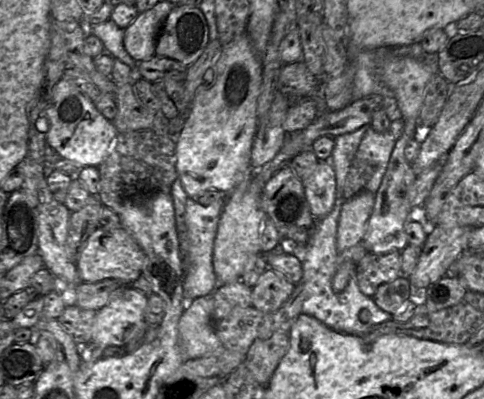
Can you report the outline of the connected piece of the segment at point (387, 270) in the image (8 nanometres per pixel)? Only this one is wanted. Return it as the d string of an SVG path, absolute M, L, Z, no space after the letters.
M399 251L365 253L356 265L355 278L360 291L372 297L381 284L391 282L401 274Z

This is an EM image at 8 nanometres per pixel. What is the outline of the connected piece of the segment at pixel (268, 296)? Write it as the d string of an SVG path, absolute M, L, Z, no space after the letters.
M267 267L252 287L252 307L265 313L275 312L290 297L294 286L283 276Z

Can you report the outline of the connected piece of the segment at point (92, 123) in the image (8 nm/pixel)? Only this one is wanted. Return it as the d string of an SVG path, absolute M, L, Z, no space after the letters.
M63 78L52 89L51 99L37 120L37 127L45 134L46 144L52 147L62 159L75 162L82 167L99 167L115 143L118 131L113 122L107 120L94 103Z

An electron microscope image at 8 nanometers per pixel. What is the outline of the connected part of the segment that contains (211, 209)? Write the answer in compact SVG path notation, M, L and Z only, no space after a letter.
M228 193L208 206L198 204L194 199L187 198L185 204L185 231L180 235L180 251L184 261L184 277L182 283L183 298L186 304L196 298L211 294L218 280L213 270L213 245L218 221L227 200Z

